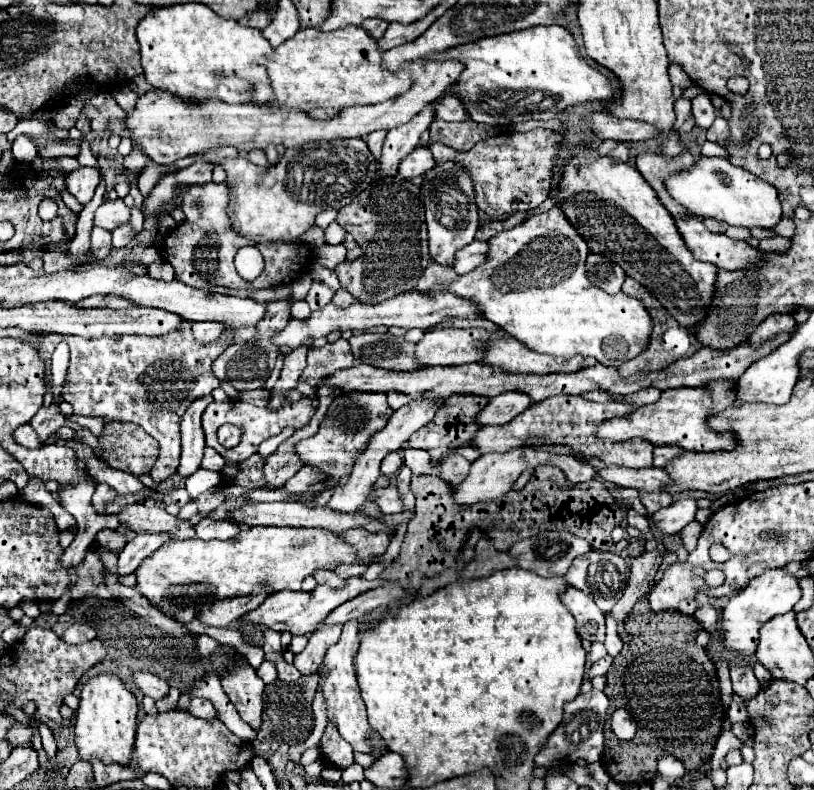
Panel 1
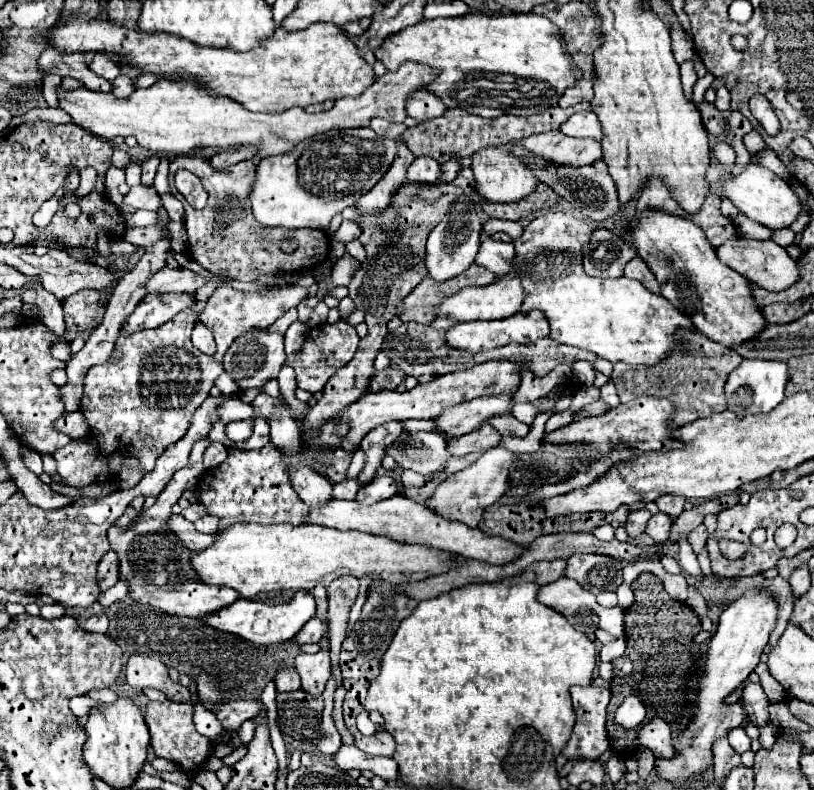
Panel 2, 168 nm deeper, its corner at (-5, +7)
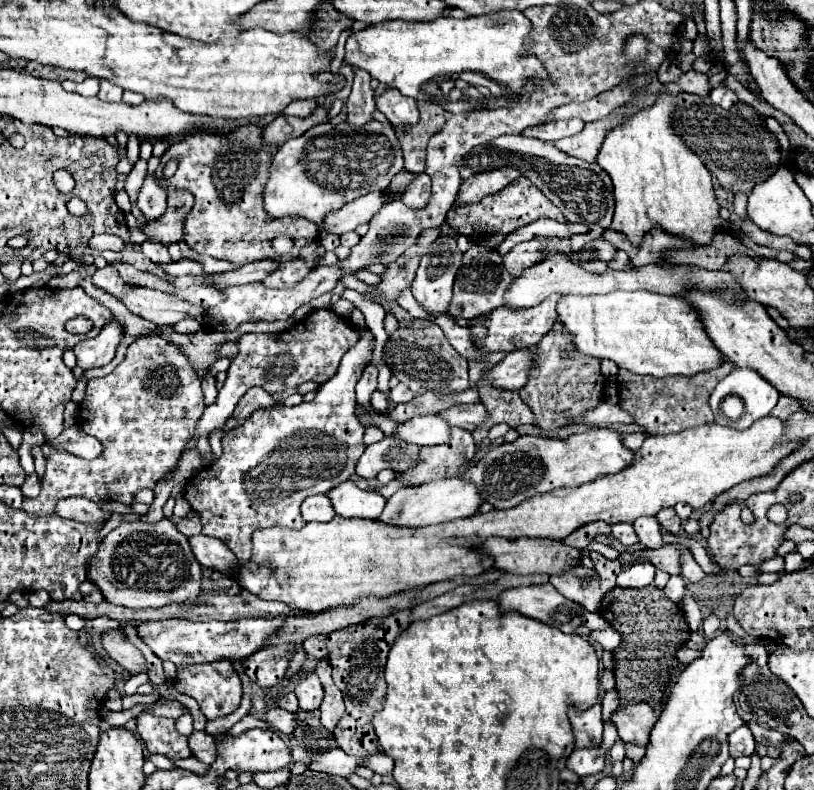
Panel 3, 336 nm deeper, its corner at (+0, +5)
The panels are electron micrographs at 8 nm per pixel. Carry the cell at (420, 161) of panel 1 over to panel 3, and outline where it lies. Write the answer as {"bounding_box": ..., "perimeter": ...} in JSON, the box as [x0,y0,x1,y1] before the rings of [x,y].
{"bounding_box":[402,173,430,209],"perimeter":[[[420,173],[416,181],[408,187],[408,191],[402,195],[402,203],[412,209],[420,209],[426,207],[428,199],[430,199],[430,177],[426,173]]]}

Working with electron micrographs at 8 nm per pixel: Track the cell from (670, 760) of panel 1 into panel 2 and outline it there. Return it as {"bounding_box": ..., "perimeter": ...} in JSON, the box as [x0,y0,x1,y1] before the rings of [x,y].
{"bounding_box":[639,719,675,759],"perimeter":[[[653,719],[639,731],[639,745],[651,749],[657,759],[673,759],[675,755],[671,727],[663,719]]]}

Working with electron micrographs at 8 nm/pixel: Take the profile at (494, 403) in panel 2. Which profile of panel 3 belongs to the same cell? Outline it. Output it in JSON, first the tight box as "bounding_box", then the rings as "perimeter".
{"bounding_box":[394,415,450,445],"perimeter":[[[418,415],[400,423],[394,437],[412,445],[442,445],[450,439],[450,427],[438,415]]]}

